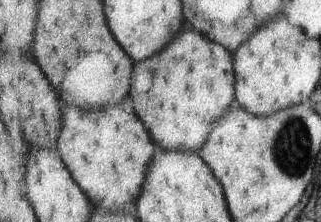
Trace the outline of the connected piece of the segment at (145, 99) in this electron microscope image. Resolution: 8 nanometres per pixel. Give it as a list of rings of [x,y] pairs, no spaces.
[[[184,27],[176,39],[172,39],[164,53],[134,67],[132,99],[136,103],[138,117],[150,127],[152,139],[166,151],[200,151],[208,135],[230,109],[236,99],[236,77],[232,53],[220,47],[220,43],[208,41],[198,31],[186,31]]]

